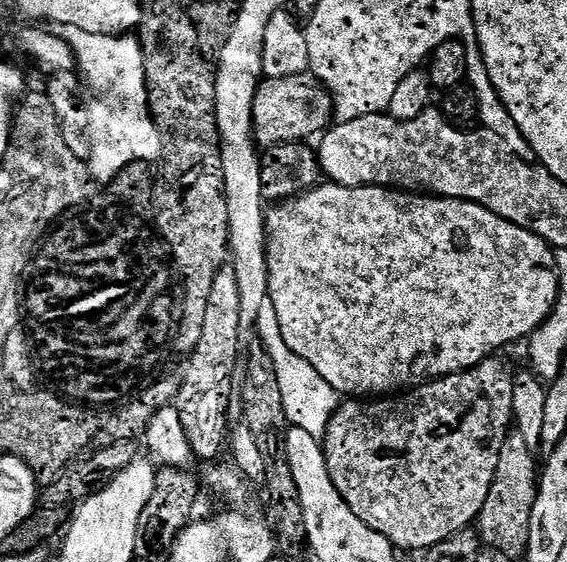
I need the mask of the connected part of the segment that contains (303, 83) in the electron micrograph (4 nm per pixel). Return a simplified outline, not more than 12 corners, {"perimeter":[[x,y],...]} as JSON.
{"perimeter":[[311,74],[263,79],[252,126],[261,149],[328,131],[334,105]]}

